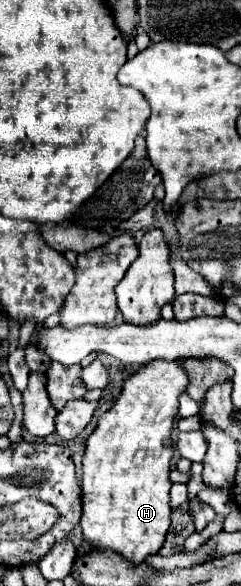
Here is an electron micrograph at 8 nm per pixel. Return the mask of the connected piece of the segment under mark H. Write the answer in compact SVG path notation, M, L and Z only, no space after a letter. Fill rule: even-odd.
M152 360L134 372L122 386L114 406L100 416L96 430L86 440L84 452L84 480L82 480L82 532L84 540L98 548L110 548L120 552L126 560L140 564L146 556L156 554L166 538L170 526L170 460L174 456L172 428L174 416L178 414L178 398L186 392L188 372L184 366L164 360Z

